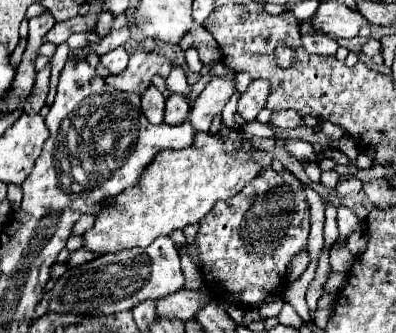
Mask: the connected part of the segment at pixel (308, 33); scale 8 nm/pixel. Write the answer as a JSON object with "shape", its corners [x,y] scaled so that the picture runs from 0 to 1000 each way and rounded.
{"shape":[[[788,54],[773,60],[763,78],[758,78],[758,96],[763,96],[763,132],[778,156],[793,156],[803,168],[843,168],[848,150],[859,144],[854,126],[823,102],[803,102],[793,84],[788,84]]]}

